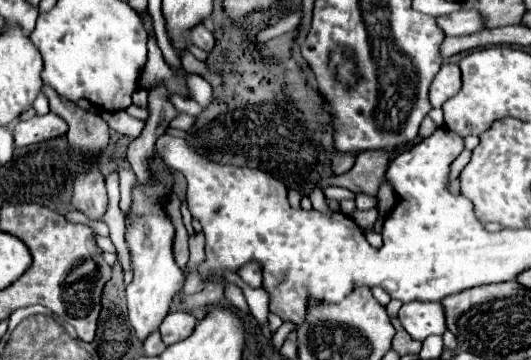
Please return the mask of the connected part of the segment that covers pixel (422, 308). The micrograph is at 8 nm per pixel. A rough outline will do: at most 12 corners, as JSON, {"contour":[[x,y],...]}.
{"contour":[[412,300],[398,318],[414,340],[446,330],[442,302]]}

